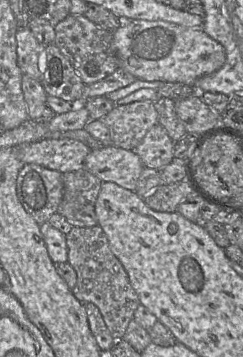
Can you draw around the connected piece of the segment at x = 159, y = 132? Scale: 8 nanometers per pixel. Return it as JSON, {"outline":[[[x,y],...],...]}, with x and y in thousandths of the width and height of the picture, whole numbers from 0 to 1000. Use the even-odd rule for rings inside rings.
{"outline":[[[646,345],[543,420],[576,440],[597,471],[663,476],[716,445],[720,401],[679,359]]]}

